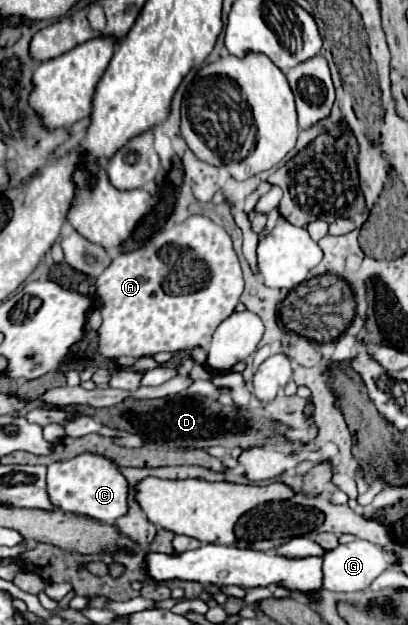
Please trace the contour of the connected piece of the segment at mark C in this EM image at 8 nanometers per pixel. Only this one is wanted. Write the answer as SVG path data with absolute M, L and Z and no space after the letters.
M79 454L67 462L55 462L47 472L47 494L51 504L65 512L85 514L89 518L113 524L117 518L129 512L127 478L119 472L119 466L99 454Z

